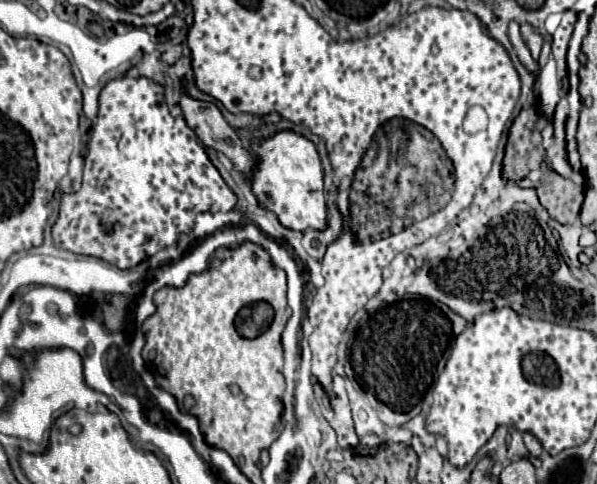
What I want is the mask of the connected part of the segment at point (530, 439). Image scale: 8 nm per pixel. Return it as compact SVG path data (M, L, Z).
M528 431L524 433L524 443L526 443L530 455L534 455L534 457L540 457L542 455L542 443L532 433L528 433Z

